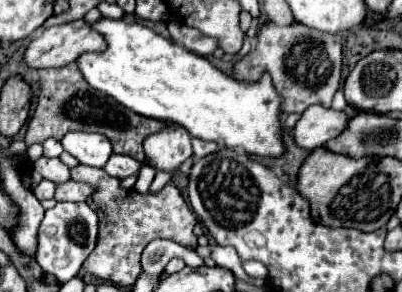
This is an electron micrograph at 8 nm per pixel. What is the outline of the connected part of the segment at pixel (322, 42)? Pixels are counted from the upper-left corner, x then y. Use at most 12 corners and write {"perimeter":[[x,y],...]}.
{"perimeter":[[267,22],[237,66],[269,72],[281,112],[331,106],[341,44],[301,24]]}

